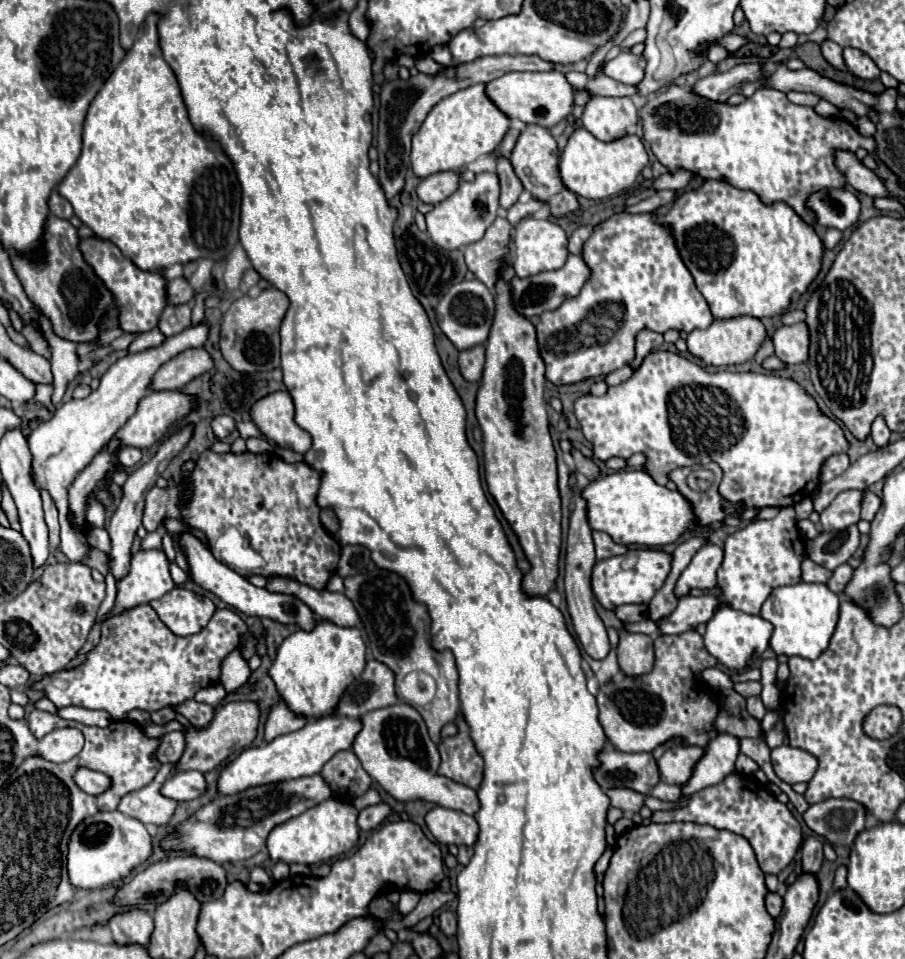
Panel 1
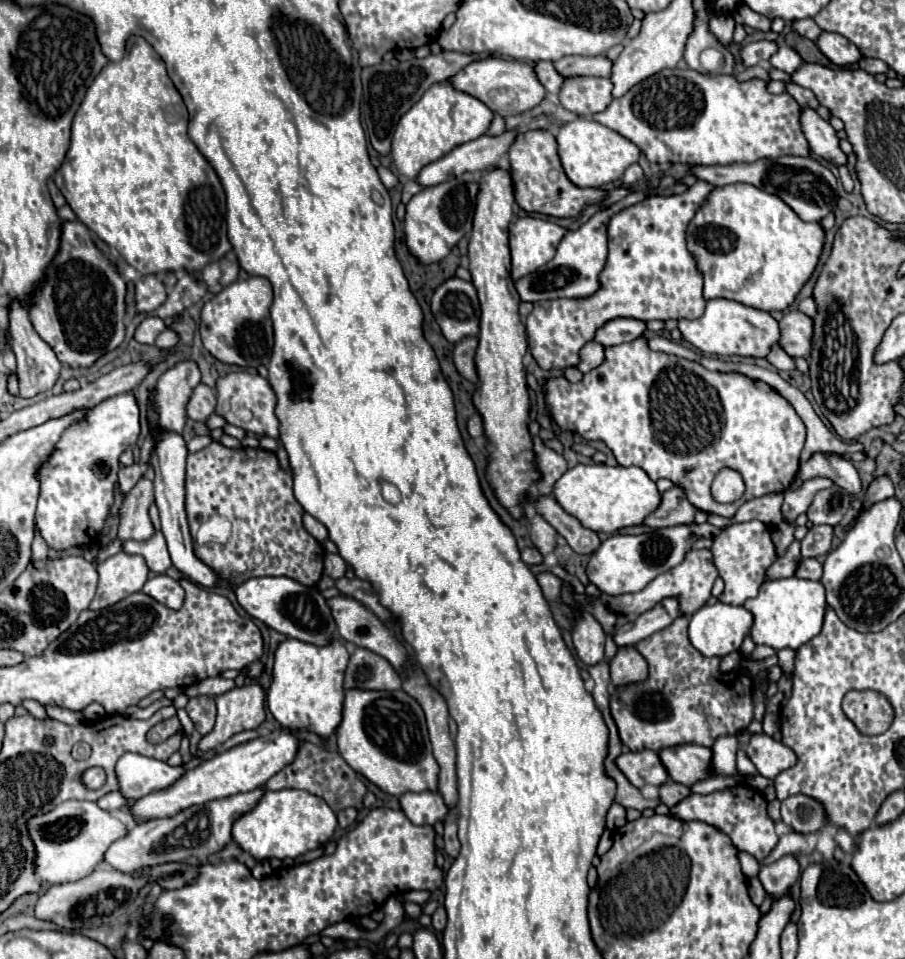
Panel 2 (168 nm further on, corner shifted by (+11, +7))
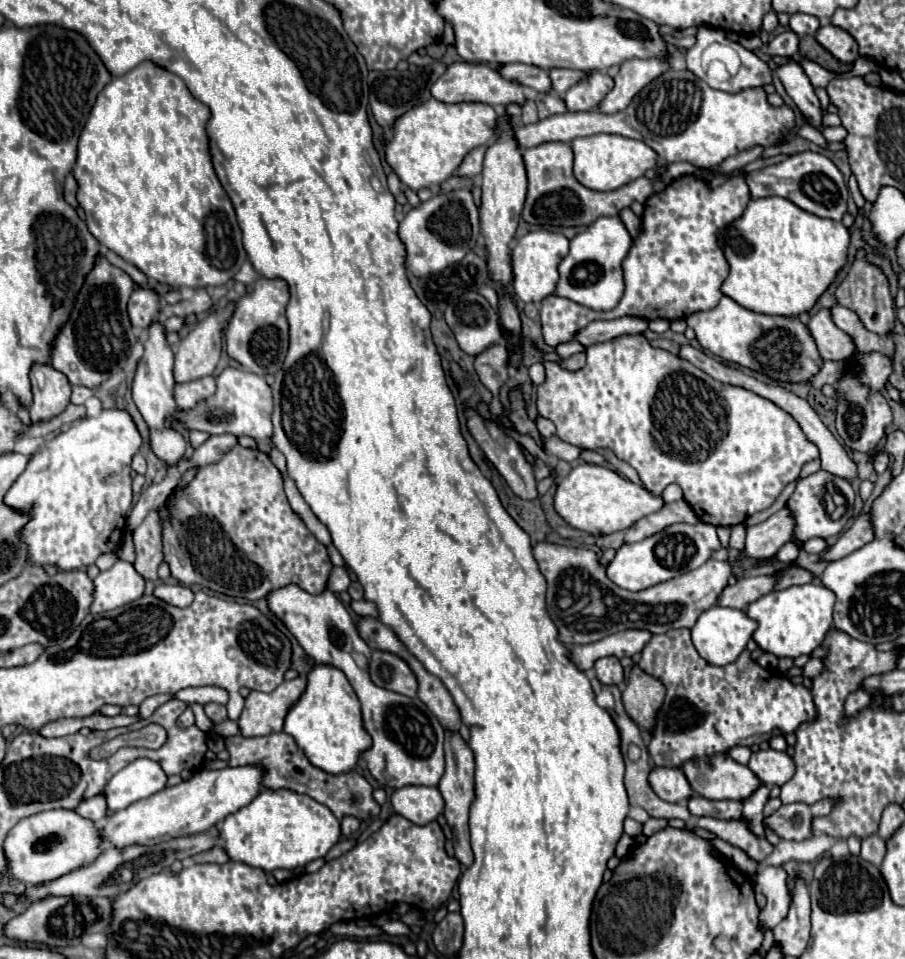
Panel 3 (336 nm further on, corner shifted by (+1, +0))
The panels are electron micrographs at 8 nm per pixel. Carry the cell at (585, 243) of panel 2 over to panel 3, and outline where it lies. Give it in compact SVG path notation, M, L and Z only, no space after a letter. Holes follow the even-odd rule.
M603 216L595 220L585 232L577 234L571 240L569 254L559 264L559 284L555 288L557 296L569 298L577 304L583 304L591 310L611 310L619 304L625 282L623 282L623 268L621 262L629 254L629 248L633 244L633 238L629 236L625 224L619 220L619 216Z

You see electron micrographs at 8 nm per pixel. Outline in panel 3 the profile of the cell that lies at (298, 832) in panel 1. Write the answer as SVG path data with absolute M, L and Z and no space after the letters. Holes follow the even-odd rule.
M263 788L245 808L229 814L221 822L219 836L225 840L225 852L233 862L261 868L265 872L277 868L295 870L323 858L339 840L341 824L327 806L307 794L297 794L287 788Z

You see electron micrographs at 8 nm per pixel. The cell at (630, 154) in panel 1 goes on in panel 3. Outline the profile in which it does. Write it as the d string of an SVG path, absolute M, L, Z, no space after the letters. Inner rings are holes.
M593 134L585 138L573 140L573 152L575 152L575 178L591 188L591 190L617 190L637 178L641 178L647 170L657 166L657 152L651 150L645 142L625 138L619 134Z

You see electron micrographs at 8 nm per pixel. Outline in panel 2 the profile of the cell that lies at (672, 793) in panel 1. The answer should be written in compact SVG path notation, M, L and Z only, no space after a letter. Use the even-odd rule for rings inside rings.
M669 779L659 787L659 799L661 799L661 803L665 803L667 807L677 805L677 801L685 799L689 793L691 793L689 787L677 785L675 781L669 781Z

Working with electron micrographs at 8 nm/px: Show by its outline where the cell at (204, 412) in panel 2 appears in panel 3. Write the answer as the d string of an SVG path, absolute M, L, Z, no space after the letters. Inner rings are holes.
M203 376L203 378L175 384L173 396L179 408L193 408L199 400L205 400L207 396L211 396L211 392L215 392L215 378Z

